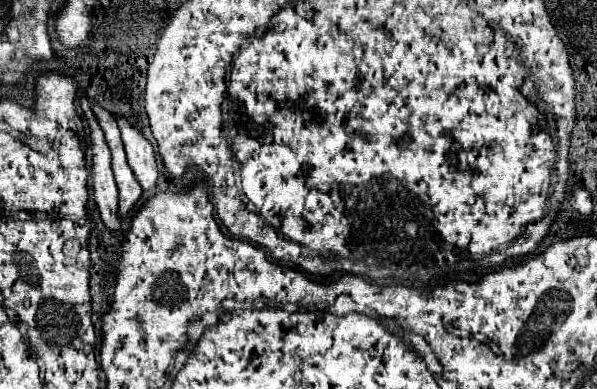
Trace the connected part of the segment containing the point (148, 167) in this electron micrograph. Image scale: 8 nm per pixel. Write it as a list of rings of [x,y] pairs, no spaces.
[[[118,120],[122,140],[124,140],[124,150],[128,156],[128,164],[142,186],[142,190],[152,190],[156,186],[158,170],[156,170],[156,158],[150,142],[128,122],[128,120]]]

